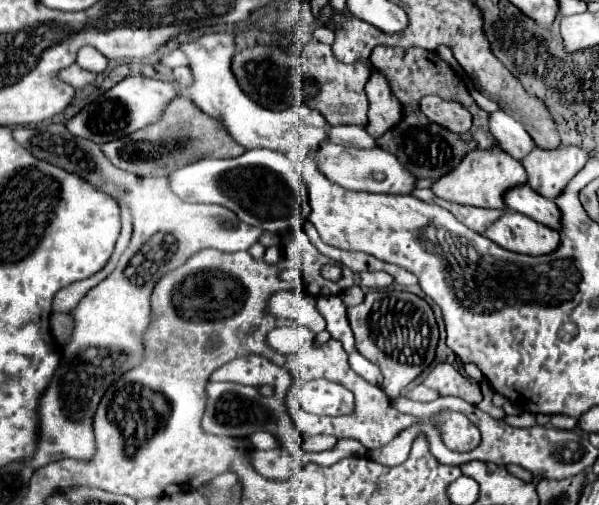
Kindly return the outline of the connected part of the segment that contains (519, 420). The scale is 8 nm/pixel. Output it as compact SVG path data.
M523 412L520 415L506 416L505 418L511 419L511 426L517 428L529 428L536 425L536 417L529 412Z

